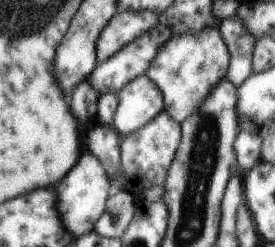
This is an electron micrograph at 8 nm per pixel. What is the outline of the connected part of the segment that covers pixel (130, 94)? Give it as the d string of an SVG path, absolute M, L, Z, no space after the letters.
M148 75L130 81L117 98L112 127L121 137L146 126L165 110L164 93Z

